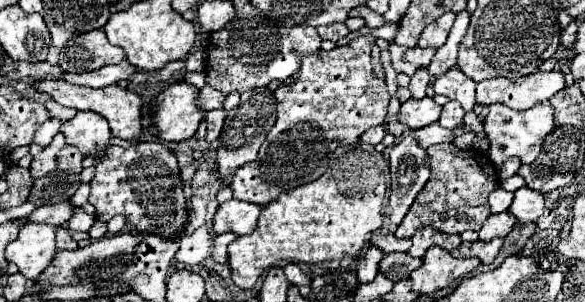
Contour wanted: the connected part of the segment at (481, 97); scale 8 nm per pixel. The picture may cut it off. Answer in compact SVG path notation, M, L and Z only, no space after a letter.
M560 70L536 72L518 80L490 78L490 80L478 82L476 102L482 106L500 102L516 110L526 110L536 102L546 102L550 96L554 96L564 88L566 88L566 80Z

